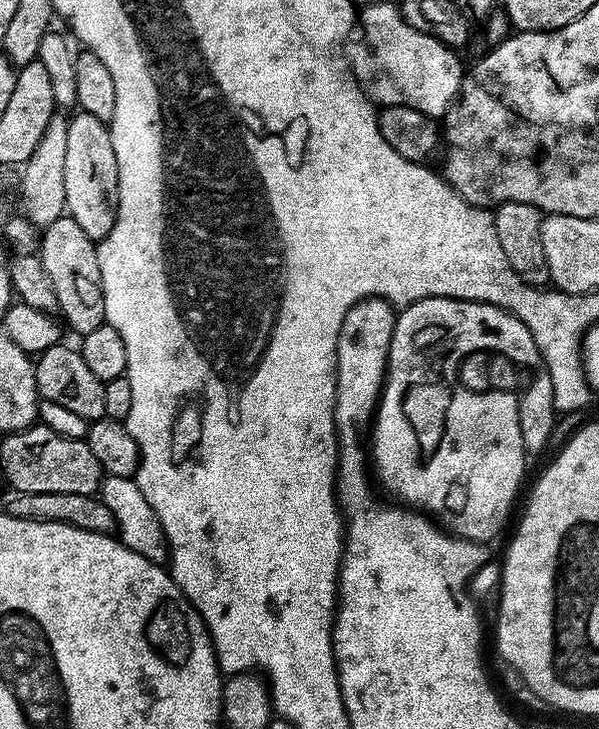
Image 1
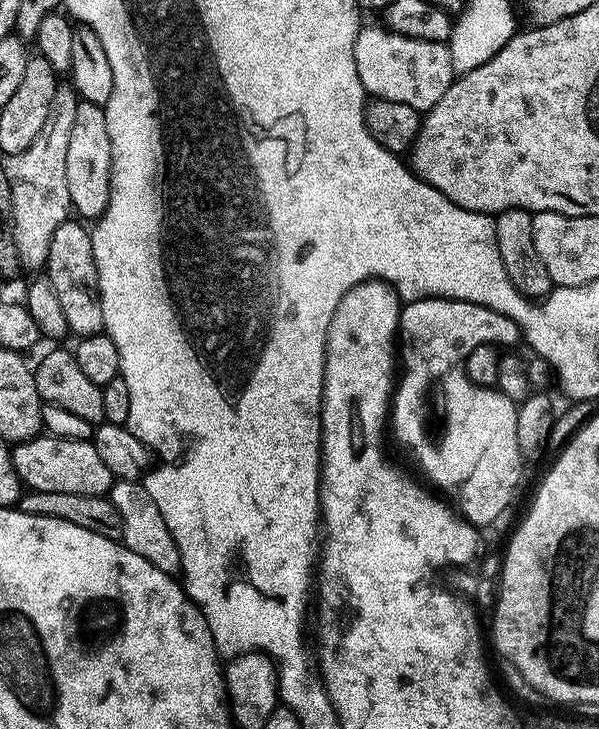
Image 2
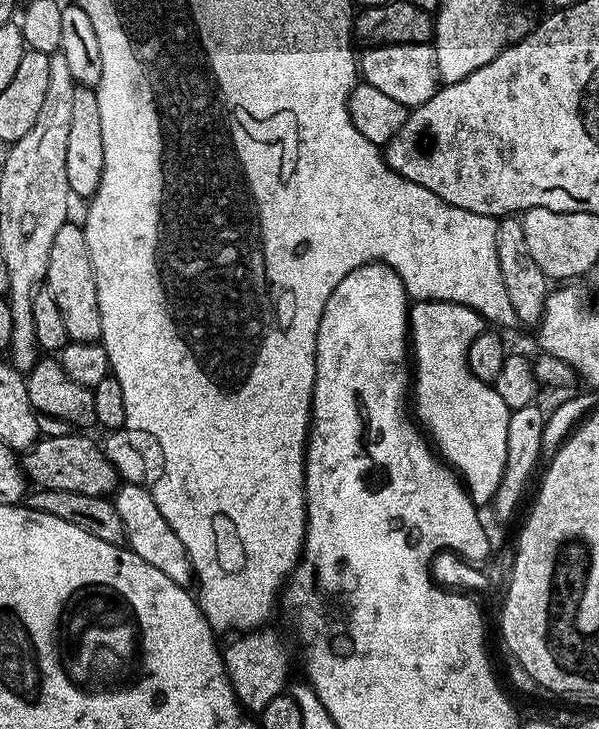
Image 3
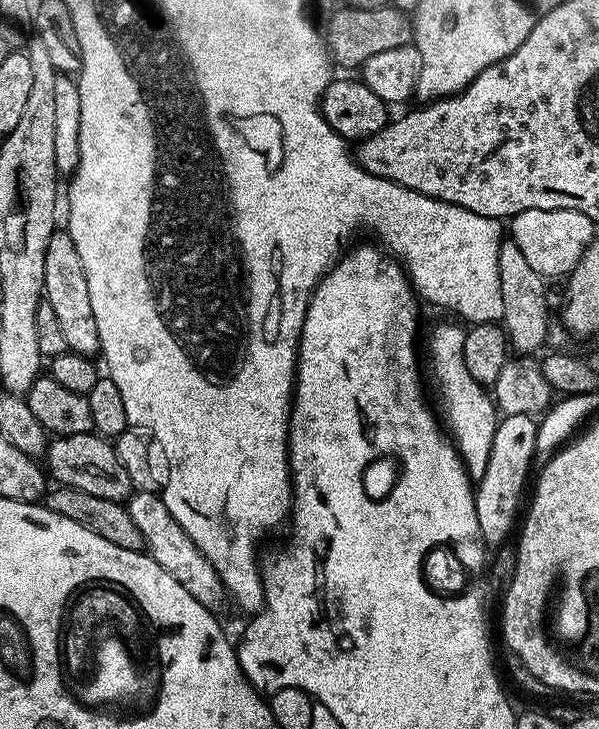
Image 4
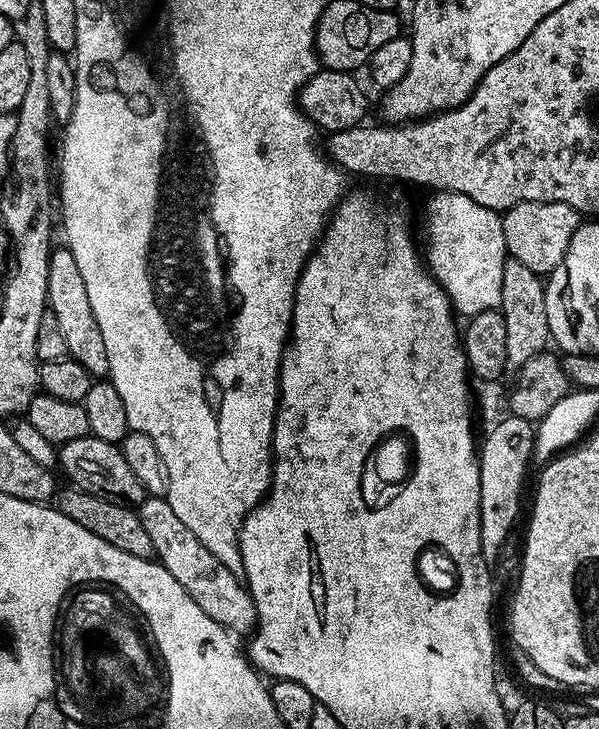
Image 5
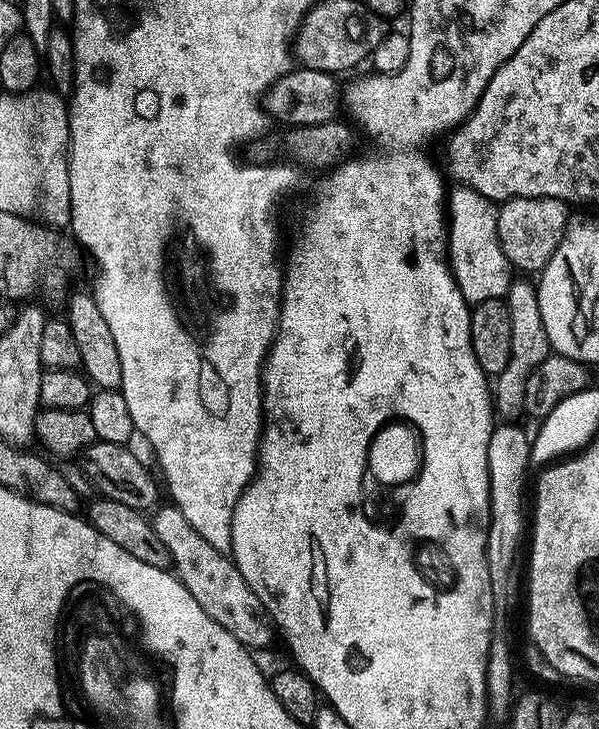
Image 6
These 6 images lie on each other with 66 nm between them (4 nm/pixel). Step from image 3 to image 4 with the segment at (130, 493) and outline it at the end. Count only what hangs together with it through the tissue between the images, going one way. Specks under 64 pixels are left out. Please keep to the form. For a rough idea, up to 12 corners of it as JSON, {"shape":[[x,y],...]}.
{"shape":[[157,494],[126,507],[147,555],[209,610],[226,600],[212,563]]}

